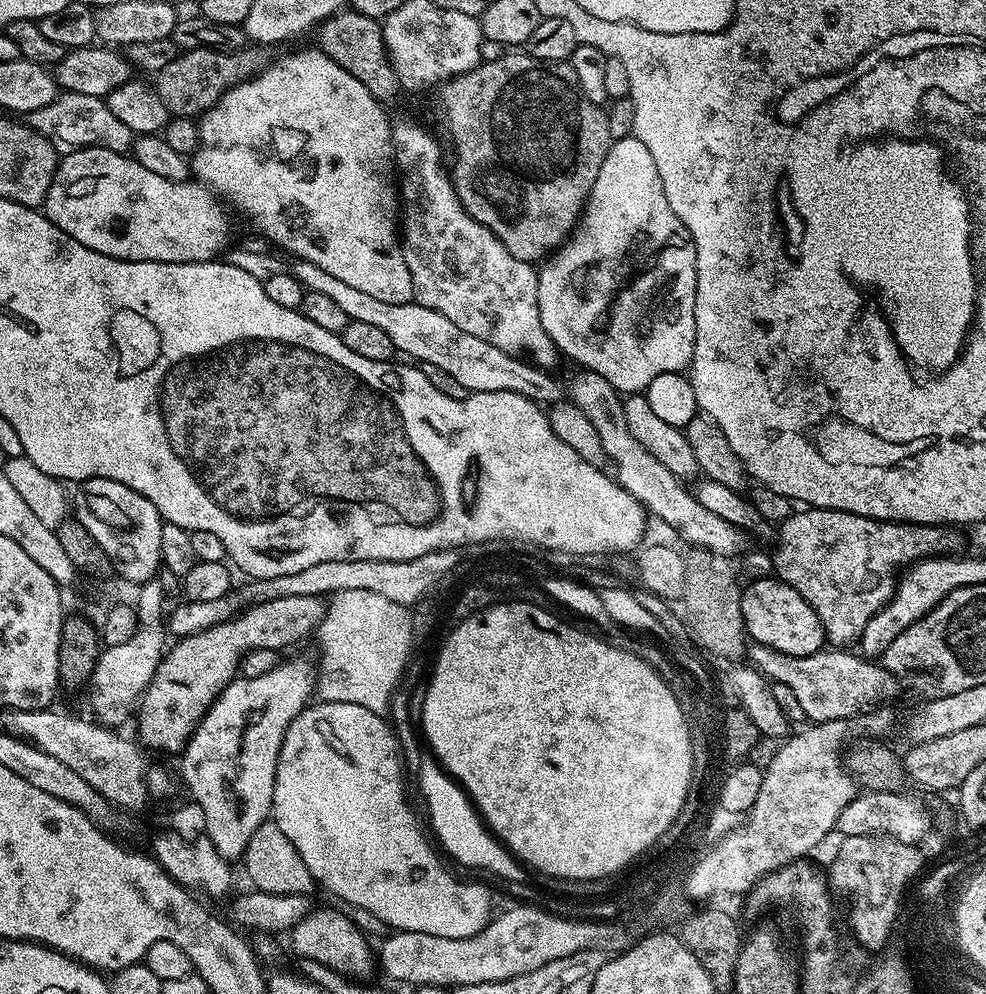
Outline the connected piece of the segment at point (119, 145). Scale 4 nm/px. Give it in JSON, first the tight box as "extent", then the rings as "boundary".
{"extent":[26,91,134,154],"boundary":[[[61,91],[56,99],[42,106],[42,110],[27,113],[26,122],[46,137],[60,154],[77,152],[80,148],[105,148],[127,153],[134,143],[130,126],[125,126],[101,97],[90,94]]]}

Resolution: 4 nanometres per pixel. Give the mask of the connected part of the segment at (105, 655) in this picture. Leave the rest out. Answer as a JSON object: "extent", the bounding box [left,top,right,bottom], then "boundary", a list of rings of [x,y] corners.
{"extent":[90,578,166,727],"boundary":[[[156,578],[147,580],[145,584],[139,585],[137,592],[134,607],[138,623],[134,634],[125,642],[117,646],[106,646],[101,651],[90,681],[90,688],[94,690],[92,708],[96,714],[95,719],[105,727],[121,727],[120,724],[126,716],[131,715],[140,696],[153,680],[166,648],[166,597],[163,594],[162,582]]]}

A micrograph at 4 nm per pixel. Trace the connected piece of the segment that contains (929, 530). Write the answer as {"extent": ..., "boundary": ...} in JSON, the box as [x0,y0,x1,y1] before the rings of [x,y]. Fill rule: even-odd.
{"extent":[774,507,957,646],"boundary":[[[805,507],[804,512],[793,511],[791,516],[778,528],[775,541],[774,572],[784,580],[818,614],[822,622],[824,639],[832,646],[848,646],[859,641],[866,622],[878,614],[888,604],[888,599],[896,591],[898,570],[903,570],[917,560],[927,560],[929,556],[952,554],[957,551],[956,536],[951,527],[938,524],[907,524],[891,520],[874,520],[870,516],[859,516],[853,512],[830,510],[829,508]]]}

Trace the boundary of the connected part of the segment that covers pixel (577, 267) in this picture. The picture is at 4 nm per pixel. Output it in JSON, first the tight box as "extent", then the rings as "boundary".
{"extent":[538,134,696,394],"boundary":[[[635,134],[621,140],[613,140],[606,158],[602,158],[598,178],[594,178],[594,186],[572,230],[572,235],[543,261],[542,267],[538,272],[538,314],[542,318],[542,326],[555,342],[557,353],[564,355],[565,352],[574,363],[580,364],[576,366],[606,378],[606,382],[610,382],[610,386],[621,394],[640,394],[660,374],[683,373],[691,365],[696,337],[694,326],[696,247],[686,226],[682,226],[682,218],[678,218],[678,214],[670,210],[670,202],[666,202],[666,190],[662,190],[662,178],[658,178],[658,166],[654,166],[654,157],[651,156],[650,150],[646,150],[646,146],[642,146],[642,142],[638,142]]]}

